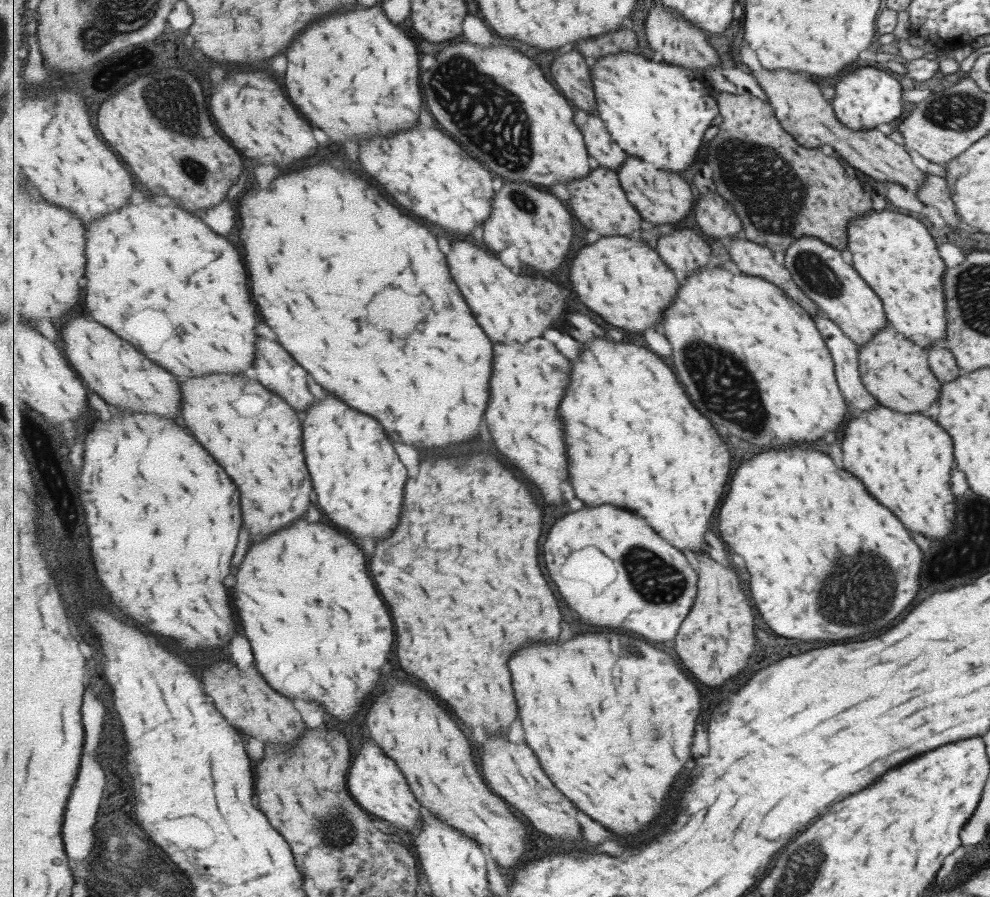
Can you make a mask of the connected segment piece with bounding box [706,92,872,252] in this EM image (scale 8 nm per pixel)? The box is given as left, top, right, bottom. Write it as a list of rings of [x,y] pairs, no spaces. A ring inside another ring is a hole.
[[[721,92],[718,94],[718,103],[720,106],[720,115],[723,118],[722,123],[719,125],[718,133],[709,141],[709,147],[707,148],[706,163],[713,170],[713,180],[717,188],[717,192],[733,204],[737,208],[737,214],[741,222],[747,220],[747,236],[751,236],[751,240],[755,238],[757,244],[766,245],[771,251],[785,251],[790,244],[793,244],[795,240],[802,236],[817,236],[819,240],[825,241],[827,245],[831,245],[835,250],[844,251],[847,244],[846,228],[848,222],[856,216],[862,216],[866,212],[870,212],[871,199],[869,194],[866,194],[859,181],[855,176],[845,175],[843,166],[839,163],[839,160],[831,158],[831,155],[825,156],[823,152],[818,148],[807,148],[804,145],[800,145],[794,137],[789,136],[786,129],[779,126],[779,121],[774,116],[774,110],[771,108],[771,103],[764,102],[763,100],[756,98],[753,94],[744,93],[743,95],[733,95],[727,92]]]

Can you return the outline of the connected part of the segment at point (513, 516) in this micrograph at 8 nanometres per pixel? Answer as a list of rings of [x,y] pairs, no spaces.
[[[471,454],[469,458],[429,456],[427,460],[423,460],[421,478],[415,478],[407,484],[407,508],[403,510],[401,526],[397,528],[393,538],[377,544],[377,552],[375,552],[375,560],[373,560],[373,568],[371,568],[375,574],[375,582],[379,584],[379,590],[383,592],[383,598],[391,604],[391,614],[395,616],[395,626],[399,628],[397,656],[399,656],[403,670],[409,672],[411,676],[417,676],[419,680],[423,680],[423,684],[427,684],[427,688],[431,688],[431,692],[435,692],[435,696],[439,696],[443,702],[447,702],[447,706],[461,718],[461,722],[465,724],[470,734],[471,728],[477,728],[477,726],[485,728],[487,732],[509,734],[511,724],[519,718],[519,708],[517,708],[513,682],[511,682],[509,658],[517,650],[521,650],[529,644],[529,636],[531,636],[531,644],[557,642],[561,636],[561,628],[563,628],[561,626],[563,614],[559,610],[557,596],[553,594],[553,590],[543,574],[541,562],[539,562],[539,538],[543,536],[543,508],[539,506],[539,500],[533,494],[533,488],[525,480],[521,480],[517,474],[505,472],[505,468],[507,466],[491,454]]]

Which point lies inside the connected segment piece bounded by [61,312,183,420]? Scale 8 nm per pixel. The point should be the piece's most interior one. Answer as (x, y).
(109, 365)

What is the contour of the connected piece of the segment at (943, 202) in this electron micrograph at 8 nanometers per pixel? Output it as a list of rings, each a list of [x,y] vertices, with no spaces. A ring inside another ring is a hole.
[[[926,173],[926,179],[916,191],[915,196],[919,202],[936,208],[944,224],[955,230],[955,226],[960,226],[960,224],[957,214],[953,214],[954,202],[949,198],[949,194],[945,178]]]

